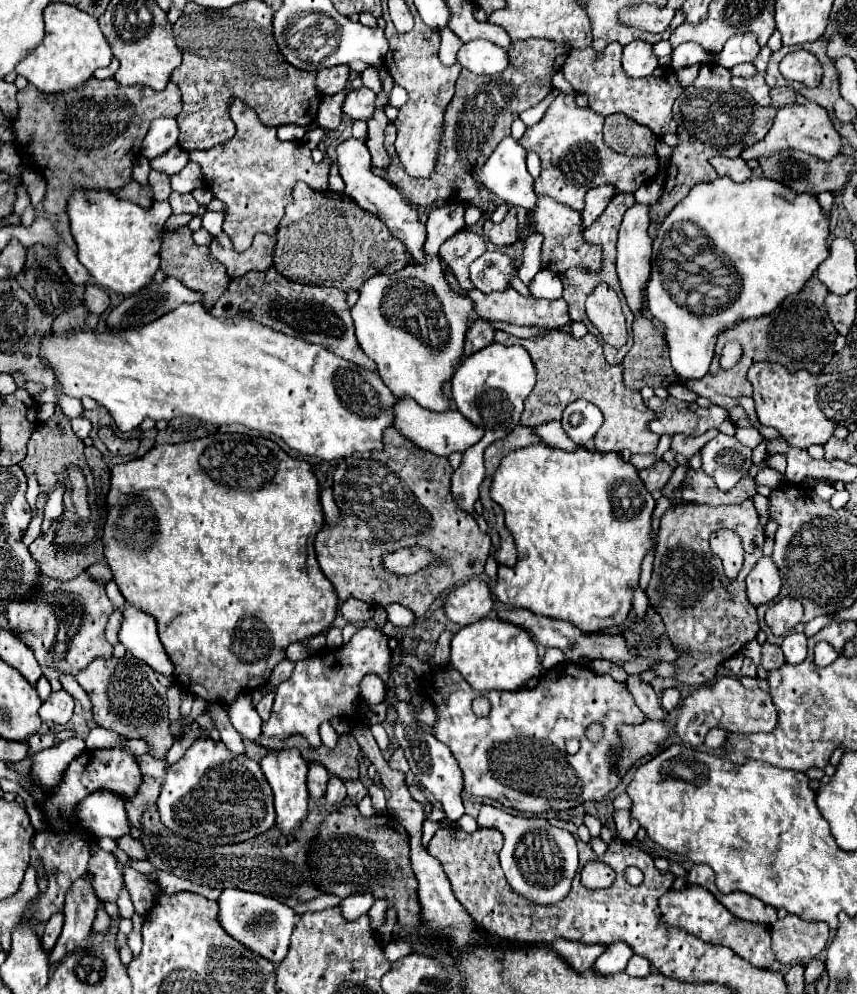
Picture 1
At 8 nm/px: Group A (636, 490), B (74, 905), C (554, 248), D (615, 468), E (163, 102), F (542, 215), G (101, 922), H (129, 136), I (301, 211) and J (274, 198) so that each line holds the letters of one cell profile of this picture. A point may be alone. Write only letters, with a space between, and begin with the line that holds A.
A D
B
C F
E H
G
I
J

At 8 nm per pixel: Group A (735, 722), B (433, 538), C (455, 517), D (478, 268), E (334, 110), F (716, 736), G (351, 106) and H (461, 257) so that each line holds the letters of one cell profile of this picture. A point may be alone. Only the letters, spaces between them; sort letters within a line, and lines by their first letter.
A
B C
D
E
F
G
H

